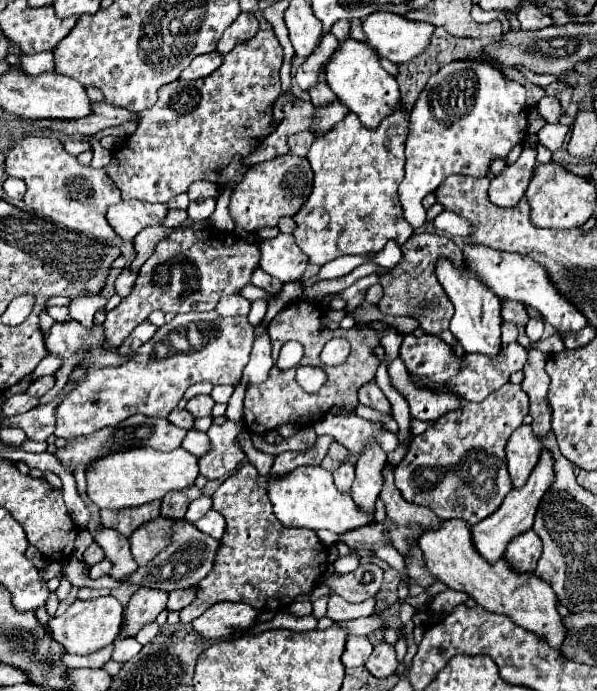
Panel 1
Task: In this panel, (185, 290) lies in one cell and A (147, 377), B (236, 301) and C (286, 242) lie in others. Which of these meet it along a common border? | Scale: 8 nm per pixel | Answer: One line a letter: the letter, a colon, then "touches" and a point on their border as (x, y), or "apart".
A: touches (103, 340)
B: touches (225, 295)
C: touches (259, 256)

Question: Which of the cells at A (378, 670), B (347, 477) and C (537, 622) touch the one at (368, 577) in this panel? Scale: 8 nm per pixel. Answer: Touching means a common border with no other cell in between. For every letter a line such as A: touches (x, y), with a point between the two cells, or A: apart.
A: apart
B: apart
C: apart

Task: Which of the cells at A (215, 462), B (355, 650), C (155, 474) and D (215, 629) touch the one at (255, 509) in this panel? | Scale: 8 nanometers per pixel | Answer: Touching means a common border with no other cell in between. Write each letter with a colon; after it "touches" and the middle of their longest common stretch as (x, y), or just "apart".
A: touches (236, 468)
B: apart
C: apart
D: touches (226, 600)

